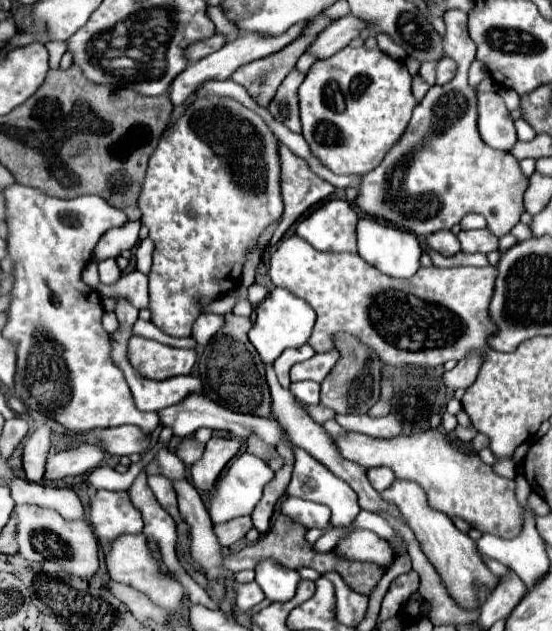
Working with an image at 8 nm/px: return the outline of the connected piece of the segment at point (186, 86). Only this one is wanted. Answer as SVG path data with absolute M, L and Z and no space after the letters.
M300 23L300 27L292 27L292 31L286 31L284 35L278 35L278 37L272 37L272 39L260 39L260 35L242 35L242 37L238 37L238 39L228 41L228 43L226 43L222 49L218 49L216 53L212 53L212 55L208 55L208 57L204 57L204 59L200 59L200 61L196 61L196 63L190 63L190 65L170 83L170 87L168 87L168 97L170 97L172 105L174 105L174 107L182 105L182 103L184 103L190 95L194 95L204 83L208 83L208 81L224 81L224 79L228 79L238 67L242 67L242 65L246 65L246 63L250 63L250 61L256 61L256 59L260 59L260 57L268 57L268 55L280 51L282 47L286 47L288 43L292 43L292 39L296 39L296 37L300 35L300 31L304 29L304 25L306 25L306 23Z

